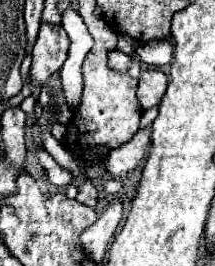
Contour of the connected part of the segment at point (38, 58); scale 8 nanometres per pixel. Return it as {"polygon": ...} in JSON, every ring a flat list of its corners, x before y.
{"polygon":[[43,23,35,41,35,47,31,49,33,67,31,67,31,79,35,83,45,83,53,73,57,73,67,59,69,51,69,37,61,25,49,25]]}

